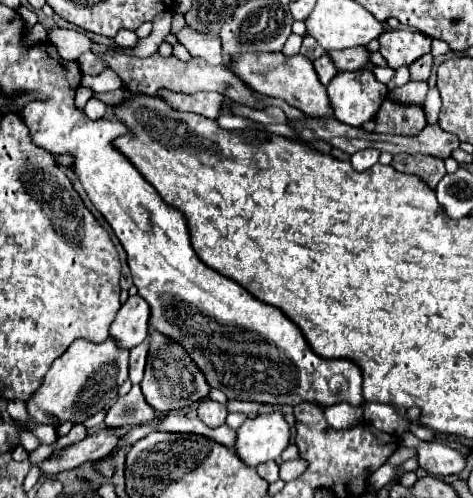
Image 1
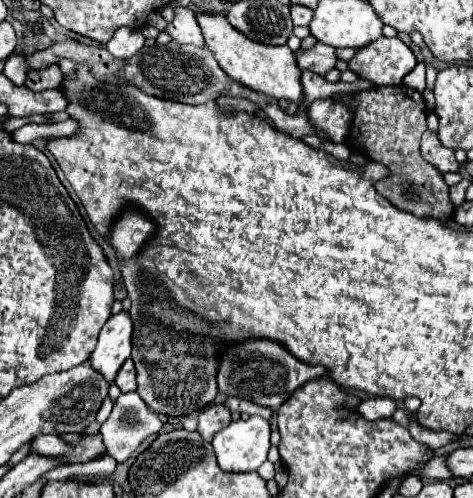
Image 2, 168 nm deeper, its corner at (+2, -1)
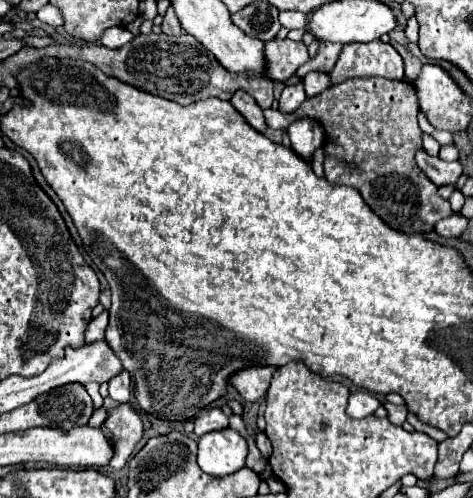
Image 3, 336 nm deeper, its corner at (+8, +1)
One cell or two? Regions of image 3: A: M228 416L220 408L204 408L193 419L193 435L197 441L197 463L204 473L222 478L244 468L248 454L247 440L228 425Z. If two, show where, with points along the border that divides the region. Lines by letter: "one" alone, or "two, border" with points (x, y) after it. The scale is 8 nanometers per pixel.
A: two, border (228, 428), (204, 433), (196, 438)

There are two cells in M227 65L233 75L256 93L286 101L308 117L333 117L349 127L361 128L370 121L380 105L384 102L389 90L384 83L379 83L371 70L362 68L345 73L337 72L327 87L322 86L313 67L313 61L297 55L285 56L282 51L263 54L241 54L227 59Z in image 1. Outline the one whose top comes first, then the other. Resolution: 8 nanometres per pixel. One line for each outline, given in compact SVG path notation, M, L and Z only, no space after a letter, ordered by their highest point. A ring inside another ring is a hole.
M282 51L263 54L241 54L227 59L227 65L233 75L240 78L244 84L256 93L286 101L308 117L333 117L327 94L327 87L322 86L313 67L313 61L297 55L285 56Z
M367 68L337 72L327 86L333 119L356 128L376 115L388 92L386 85L379 83Z

